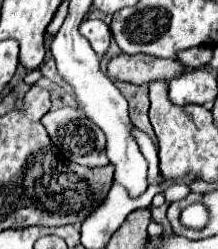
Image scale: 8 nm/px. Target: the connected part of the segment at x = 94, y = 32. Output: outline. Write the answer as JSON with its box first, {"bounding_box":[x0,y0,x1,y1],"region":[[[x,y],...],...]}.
{"bounding_box":[81,18,111,56],"region":[[[91,18],[83,20],[81,34],[91,42],[93,50],[97,52],[97,56],[103,56],[107,52],[111,32],[109,32],[109,26],[103,20],[91,20]]]}

